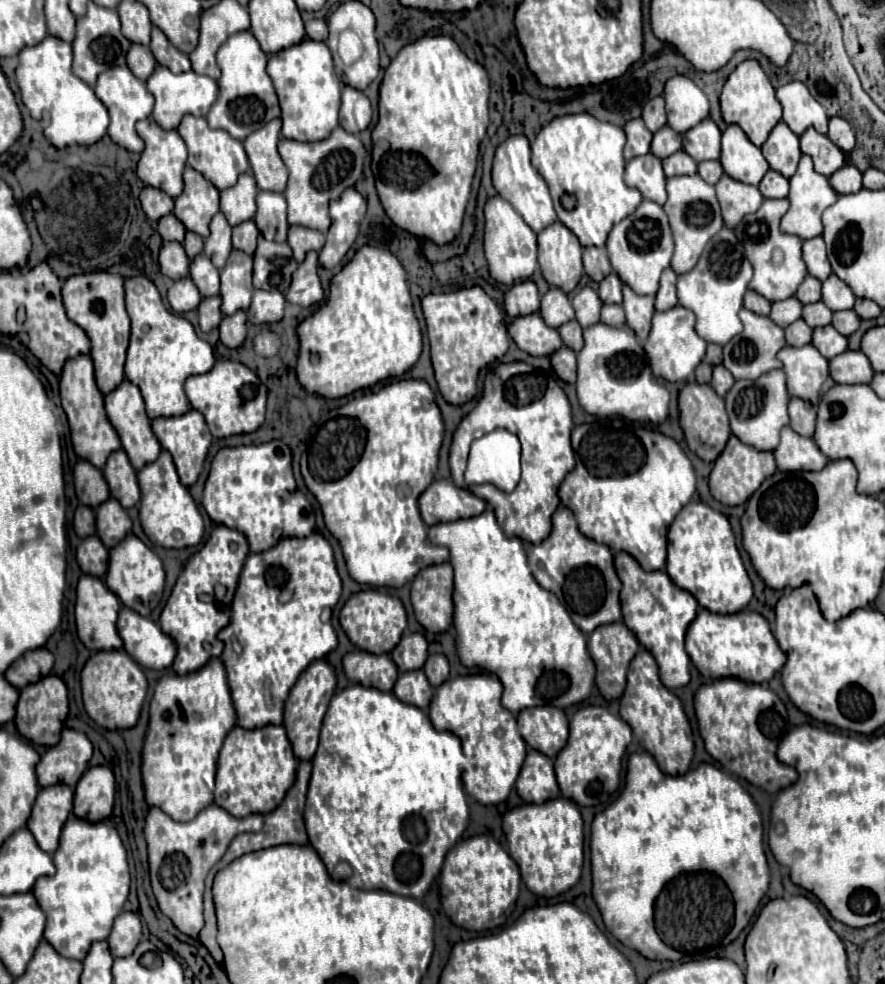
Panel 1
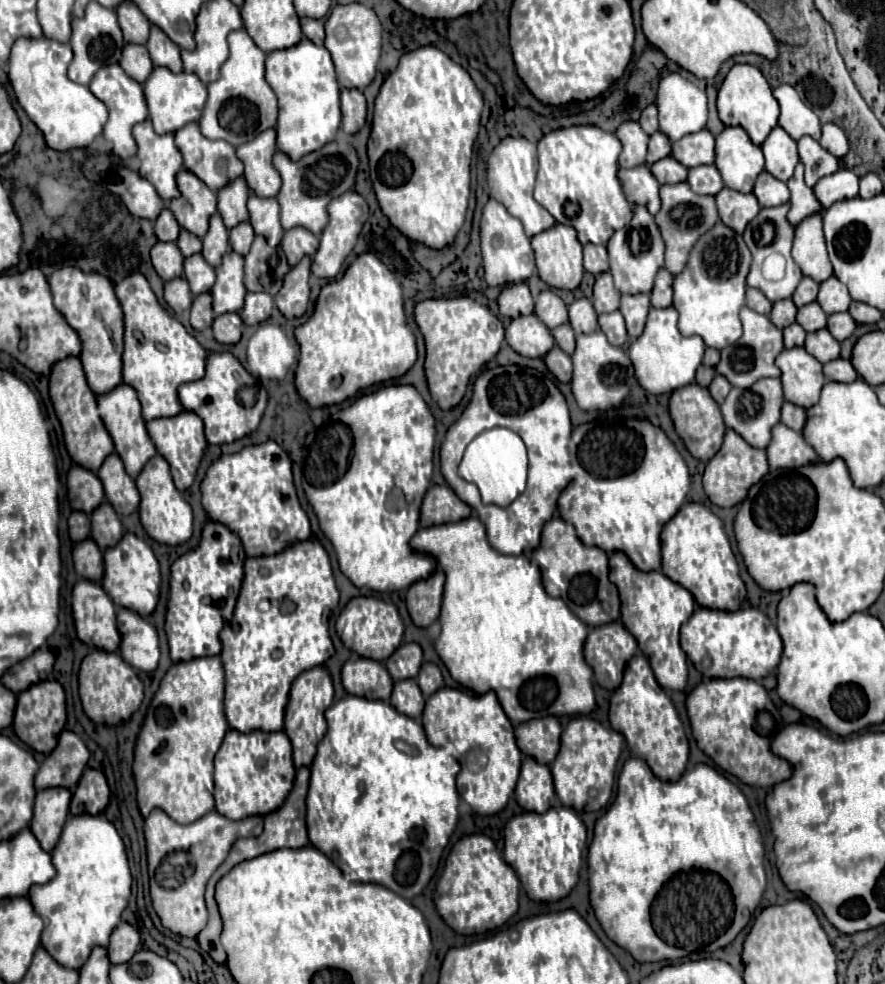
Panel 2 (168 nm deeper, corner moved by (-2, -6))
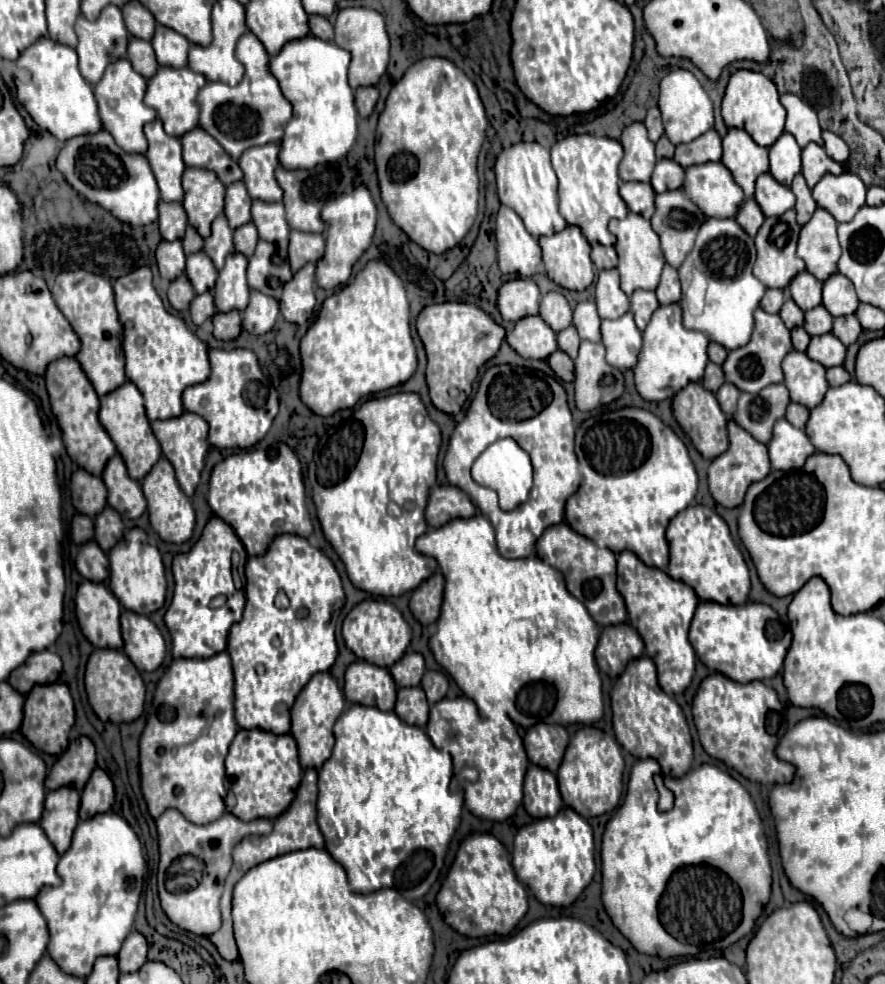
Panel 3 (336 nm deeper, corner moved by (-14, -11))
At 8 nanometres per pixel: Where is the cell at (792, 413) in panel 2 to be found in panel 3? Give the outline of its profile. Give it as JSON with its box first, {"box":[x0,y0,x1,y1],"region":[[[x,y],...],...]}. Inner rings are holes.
{"box":[785,402,809,428],"region":[[[791,402],[787,406],[787,416],[785,416],[795,428],[805,428],[805,422],[809,418],[809,410],[803,406],[803,404],[795,404]]]}

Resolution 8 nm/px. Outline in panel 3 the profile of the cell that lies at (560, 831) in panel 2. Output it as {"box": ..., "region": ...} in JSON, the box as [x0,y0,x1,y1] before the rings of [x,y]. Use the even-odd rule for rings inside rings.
{"box":[511,806,595,906],"region":[[[563,806],[557,816],[541,818],[517,832],[511,862],[519,882],[525,884],[541,904],[569,906],[585,890],[595,872],[592,827],[573,808]]]}

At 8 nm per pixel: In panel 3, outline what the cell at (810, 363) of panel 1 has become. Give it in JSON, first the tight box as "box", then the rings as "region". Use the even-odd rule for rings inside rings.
{"box":[783,350,829,408],"region":[[[791,350],[785,356],[785,380],[783,384],[789,390],[791,402],[803,404],[807,408],[815,408],[823,402],[823,396],[829,388],[825,378],[825,368],[809,360],[805,352]]]}

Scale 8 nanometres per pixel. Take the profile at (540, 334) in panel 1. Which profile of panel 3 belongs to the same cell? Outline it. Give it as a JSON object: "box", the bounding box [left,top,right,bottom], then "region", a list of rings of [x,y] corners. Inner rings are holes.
{"box":[505,316,557,360],"region":[[[525,316],[521,318],[511,332],[507,332],[505,340],[509,346],[523,358],[545,360],[551,352],[557,350],[555,332],[545,324],[541,316]]]}

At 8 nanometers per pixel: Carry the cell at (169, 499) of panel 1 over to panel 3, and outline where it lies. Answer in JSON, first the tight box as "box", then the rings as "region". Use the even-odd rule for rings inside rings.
{"box":[141,458,195,542],"region":[[[159,458],[157,464],[147,472],[147,476],[141,480],[141,488],[147,500],[147,512],[149,512],[149,522],[153,530],[161,536],[165,542],[187,542],[193,534],[195,528],[195,512],[191,506],[191,500],[183,494],[175,480],[175,472],[171,468],[171,462],[167,458]]]}

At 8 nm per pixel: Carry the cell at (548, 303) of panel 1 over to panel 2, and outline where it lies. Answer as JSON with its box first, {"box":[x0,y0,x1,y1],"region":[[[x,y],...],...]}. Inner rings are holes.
{"box":[535,291,569,331],"region":[[[541,291],[537,301],[535,301],[535,315],[553,331],[555,327],[563,325],[569,321],[567,315],[567,305],[559,295],[553,291]]]}

